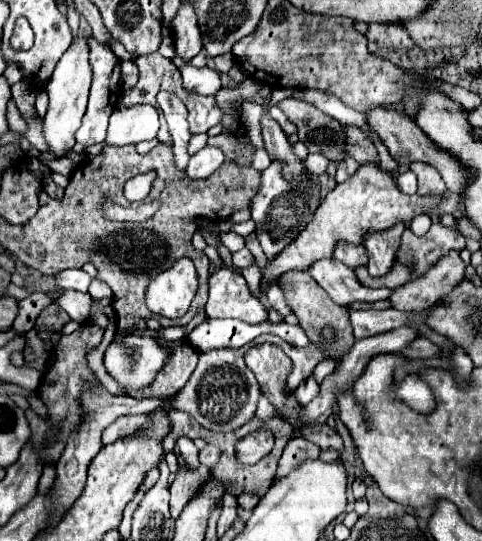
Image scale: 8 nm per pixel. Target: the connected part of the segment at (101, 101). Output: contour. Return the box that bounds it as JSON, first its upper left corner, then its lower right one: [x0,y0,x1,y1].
[75,36,121,146]

